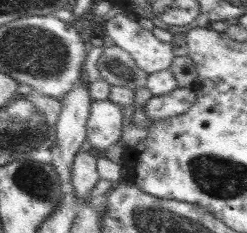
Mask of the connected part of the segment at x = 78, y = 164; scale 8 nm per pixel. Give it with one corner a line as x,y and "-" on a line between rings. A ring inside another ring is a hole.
77,151
71,163
71,184
80,200
89,200
93,186
100,180
95,156
89,151

